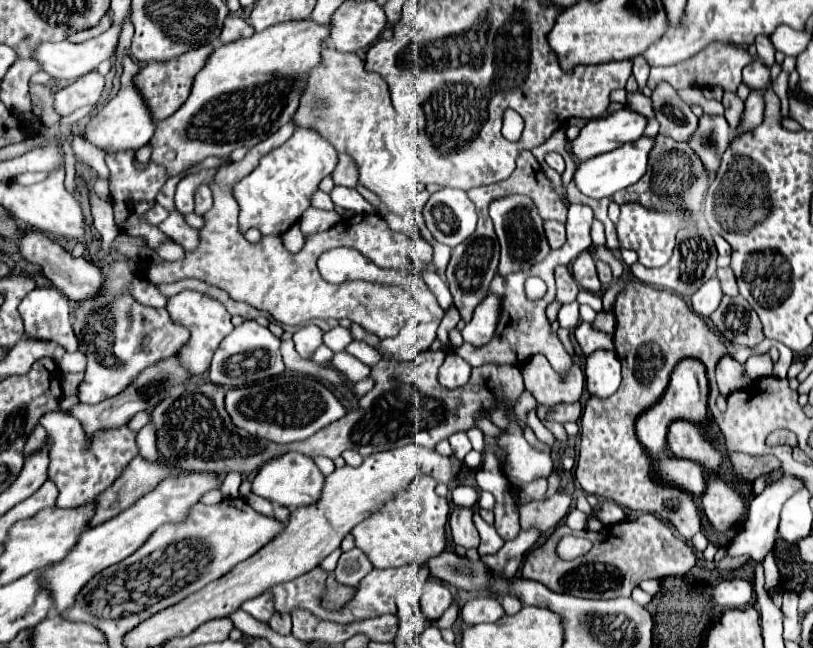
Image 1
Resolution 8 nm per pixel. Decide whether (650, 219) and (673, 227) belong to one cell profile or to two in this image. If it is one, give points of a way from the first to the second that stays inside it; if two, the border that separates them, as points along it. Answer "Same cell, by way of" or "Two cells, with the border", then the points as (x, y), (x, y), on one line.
Same cell, by way of (661, 222)

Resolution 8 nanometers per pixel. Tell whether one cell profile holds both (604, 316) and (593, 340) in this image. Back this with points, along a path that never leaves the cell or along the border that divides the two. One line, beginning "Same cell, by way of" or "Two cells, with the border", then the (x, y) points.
Two cells, with the border (590, 323), (592, 329), (612, 335)

